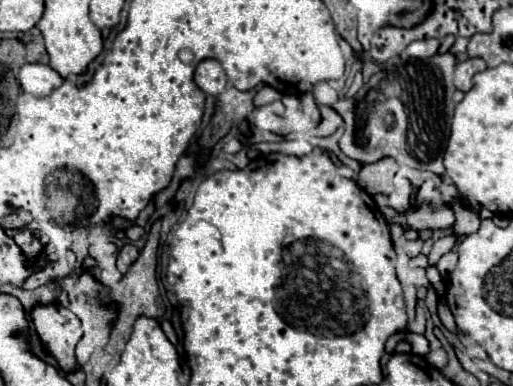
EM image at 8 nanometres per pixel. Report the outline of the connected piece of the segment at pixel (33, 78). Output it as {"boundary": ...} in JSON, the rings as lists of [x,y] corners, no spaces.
{"boundary":[[[24,64],[18,72],[18,82],[26,94],[48,96],[62,84],[62,78],[44,64]]]}

